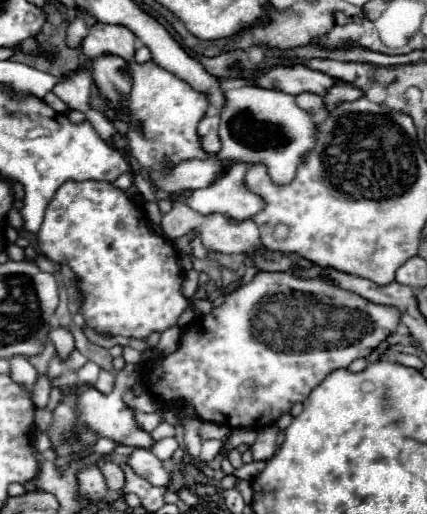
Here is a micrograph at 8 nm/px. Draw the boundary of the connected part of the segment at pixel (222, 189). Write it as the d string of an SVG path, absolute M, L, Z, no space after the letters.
M234 164L230 172L226 172L210 188L194 190L190 198L178 196L178 194L174 194L174 198L188 204L192 210L200 214L220 212L234 220L248 220L262 210L262 200L258 200L258 196L254 196L242 184L246 170L248 170L246 164Z

